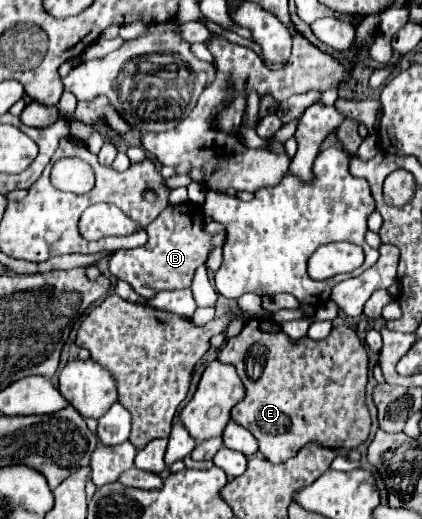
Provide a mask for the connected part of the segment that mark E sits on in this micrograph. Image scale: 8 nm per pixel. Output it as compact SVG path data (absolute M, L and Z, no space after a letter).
M252 317L236 337L228 339L218 361L232 363L246 387L244 401L232 409L232 421L256 437L268 461L284 463L308 441L350 451L368 439L372 425L364 401L368 353L352 327L338 325L322 341L306 337L294 345L286 333L272 327L270 319Z

